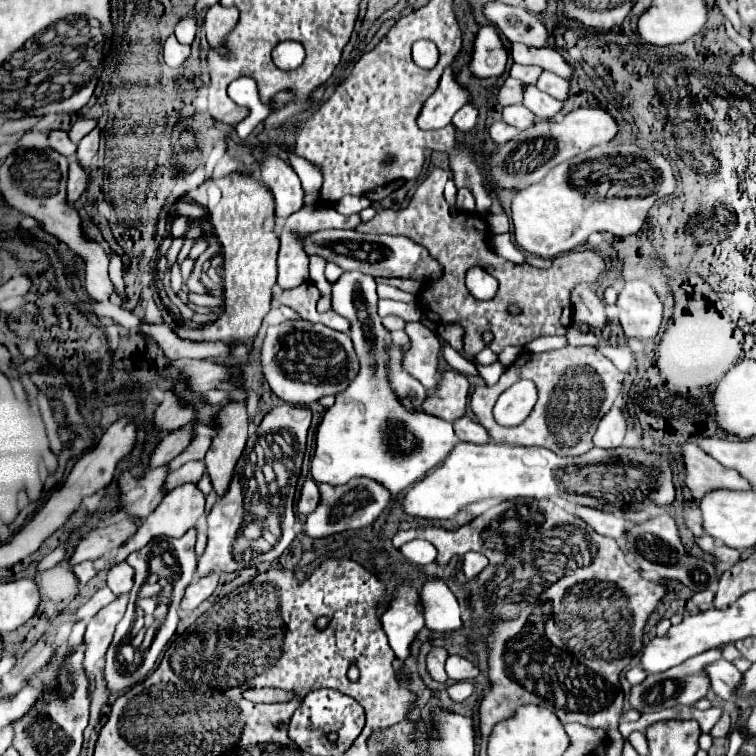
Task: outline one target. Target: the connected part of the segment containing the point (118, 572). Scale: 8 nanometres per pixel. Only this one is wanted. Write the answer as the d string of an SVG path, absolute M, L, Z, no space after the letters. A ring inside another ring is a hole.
M127 563L113 565L107 575L107 585L115 595L127 595L133 587L133 569Z

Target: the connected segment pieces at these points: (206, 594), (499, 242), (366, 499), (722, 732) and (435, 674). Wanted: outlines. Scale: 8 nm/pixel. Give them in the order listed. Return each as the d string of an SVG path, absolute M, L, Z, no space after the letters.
M219 573L215 575L209 575L207 579L195 579L187 591L185 591L185 597L181 601L181 609L185 611L193 611L195 607L199 607L205 599L209 599L215 591L215 587L218 586Z
M509 233L493 235L493 249L495 249L495 253L499 253L501 257L505 257L505 259L509 259L513 263L523 263L525 261L525 253L515 247Z
M355 477L345 485L319 485L321 489L321 503L319 507L307 517L305 533L309 537L327 537L333 533L341 533L347 529L361 529L373 525L389 507L391 493L377 481L367 477Z
M723 713L721 719L715 723L715 727L711 729L713 737L727 737L731 731L731 721L729 721L729 713Z
M443 649L443 651L429 651L429 655L427 655L427 673L433 679L447 679L447 673L443 669L447 657L449 657L447 649Z

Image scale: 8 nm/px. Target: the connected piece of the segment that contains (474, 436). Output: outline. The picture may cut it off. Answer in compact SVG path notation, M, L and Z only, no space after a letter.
M469 417L457 419L453 423L453 427L455 427L455 435L459 441L469 441L469 443L487 443L489 441L487 429Z

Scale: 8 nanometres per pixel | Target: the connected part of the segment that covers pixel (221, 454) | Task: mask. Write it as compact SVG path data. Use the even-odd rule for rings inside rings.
M227 403L215 419L217 435L207 451L205 463L217 497L225 495L235 471L237 461L243 455L247 443L247 411L245 403Z

